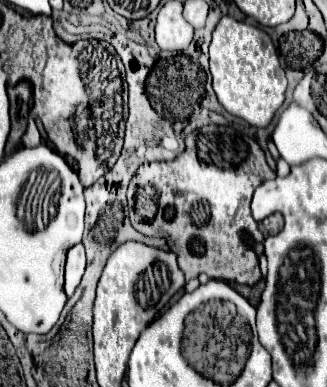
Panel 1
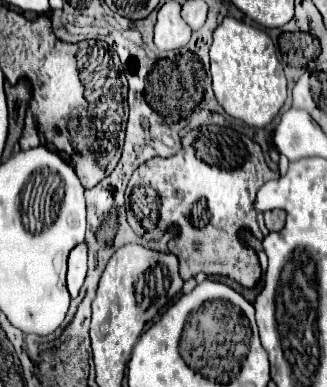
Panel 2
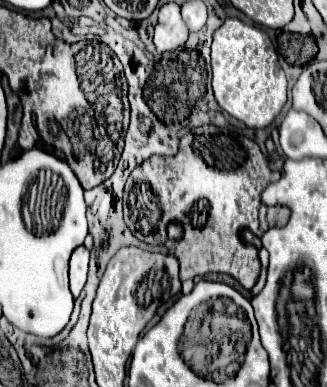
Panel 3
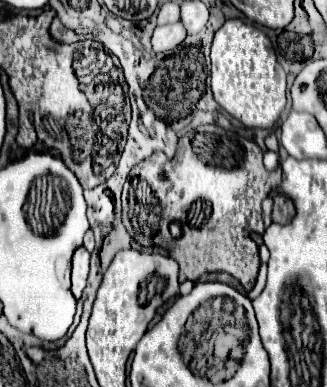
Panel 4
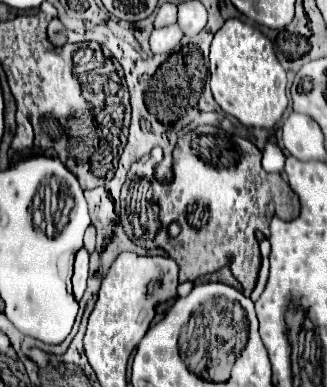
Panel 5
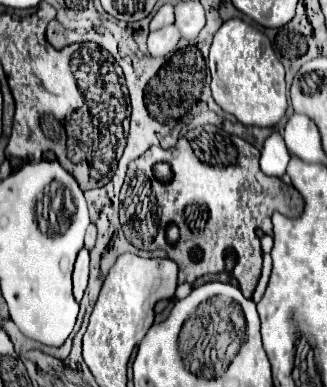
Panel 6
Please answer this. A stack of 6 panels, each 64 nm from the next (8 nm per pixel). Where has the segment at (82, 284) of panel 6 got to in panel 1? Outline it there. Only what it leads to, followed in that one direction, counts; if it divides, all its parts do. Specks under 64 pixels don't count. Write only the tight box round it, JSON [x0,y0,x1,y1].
[64,244,86,296]

